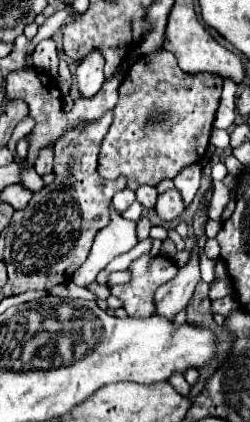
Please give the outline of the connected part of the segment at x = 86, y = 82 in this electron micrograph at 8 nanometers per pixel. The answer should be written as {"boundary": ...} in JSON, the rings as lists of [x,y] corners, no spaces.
{"boundary":[[[97,51],[77,67],[75,75],[77,75],[77,87],[81,97],[95,97],[99,93],[105,75],[101,71],[101,57],[97,55]]]}

